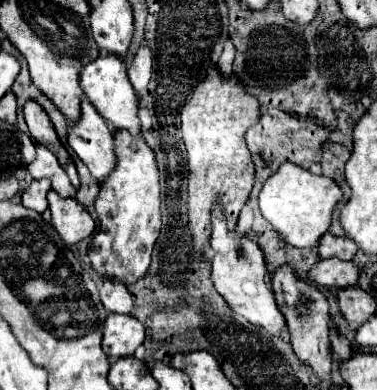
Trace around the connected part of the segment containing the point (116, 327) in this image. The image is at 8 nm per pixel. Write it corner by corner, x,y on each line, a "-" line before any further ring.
109,315
103,325
103,351
109,357
127,357
145,339
145,327
131,315

